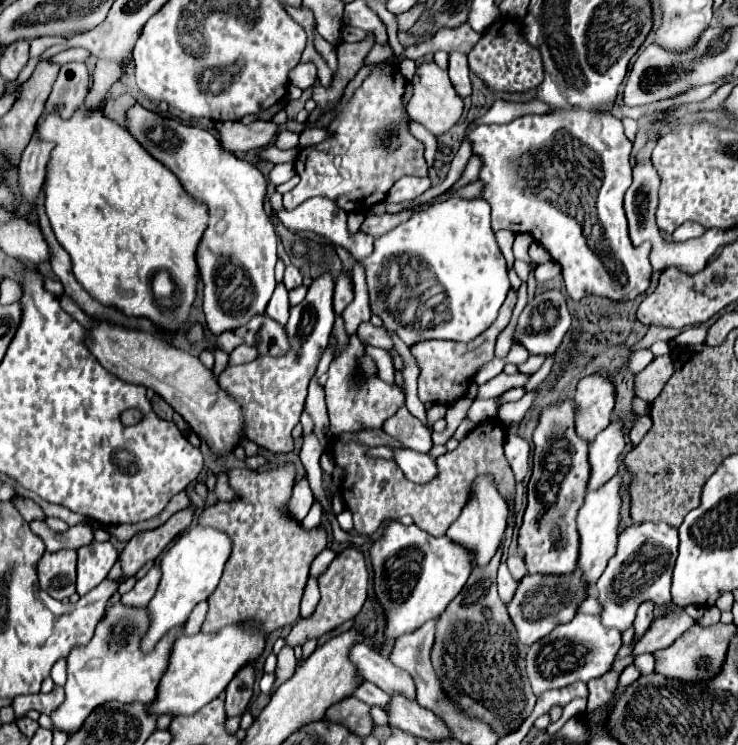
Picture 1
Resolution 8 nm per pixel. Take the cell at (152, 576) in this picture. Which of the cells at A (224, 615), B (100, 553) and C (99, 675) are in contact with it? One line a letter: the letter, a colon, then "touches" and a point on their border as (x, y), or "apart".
A: apart
B: apart
C: touches (130, 606)

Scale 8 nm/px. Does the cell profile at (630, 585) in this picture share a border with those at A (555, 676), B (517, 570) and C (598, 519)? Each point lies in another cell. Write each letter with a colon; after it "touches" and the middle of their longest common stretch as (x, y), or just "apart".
A: touches (608, 626)
B: apart
C: touches (607, 561)

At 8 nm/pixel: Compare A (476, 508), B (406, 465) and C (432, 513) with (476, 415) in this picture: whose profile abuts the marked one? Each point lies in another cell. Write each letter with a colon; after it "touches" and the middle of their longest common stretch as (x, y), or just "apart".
A: apart
B: apart
C: touches (485, 421)

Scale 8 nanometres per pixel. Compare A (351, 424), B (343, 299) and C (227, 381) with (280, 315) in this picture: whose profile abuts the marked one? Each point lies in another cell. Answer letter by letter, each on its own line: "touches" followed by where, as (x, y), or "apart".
A: apart
B: apart
C: touches (288, 315)

